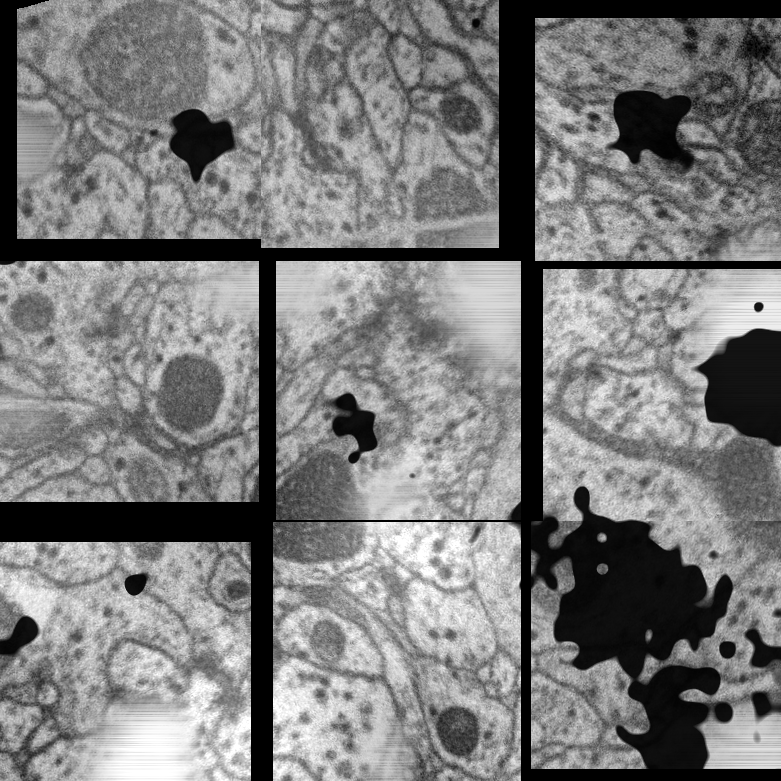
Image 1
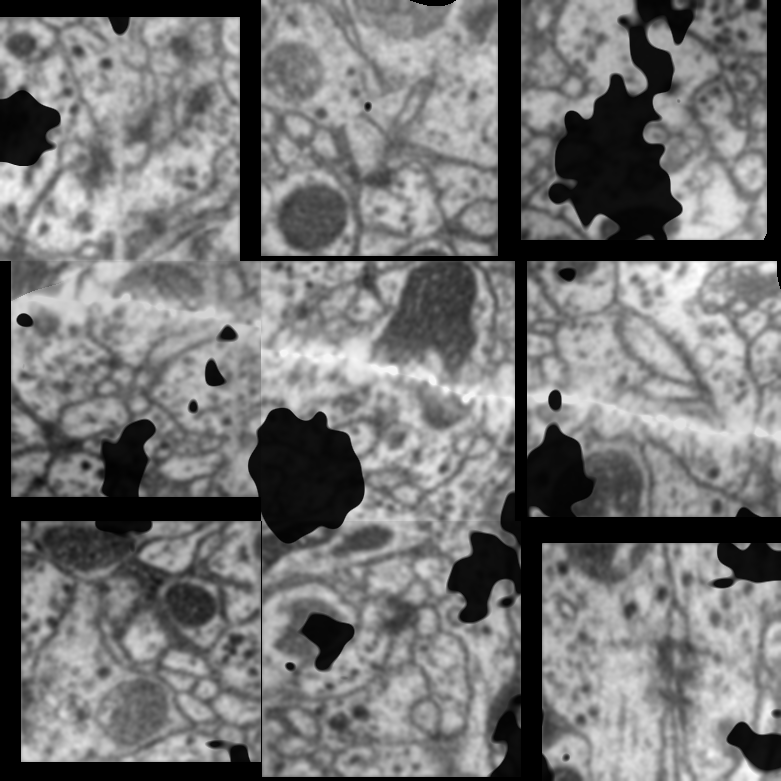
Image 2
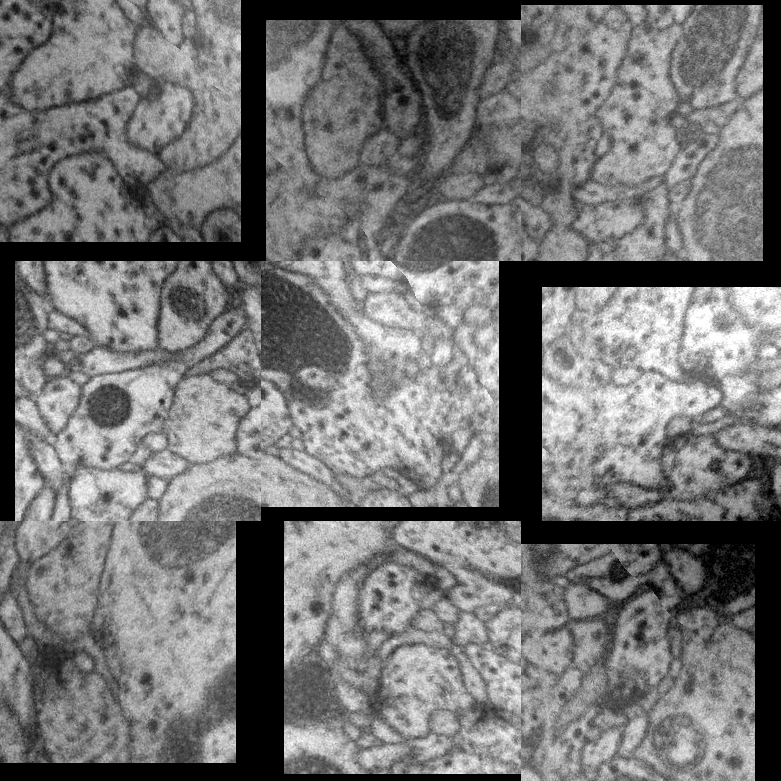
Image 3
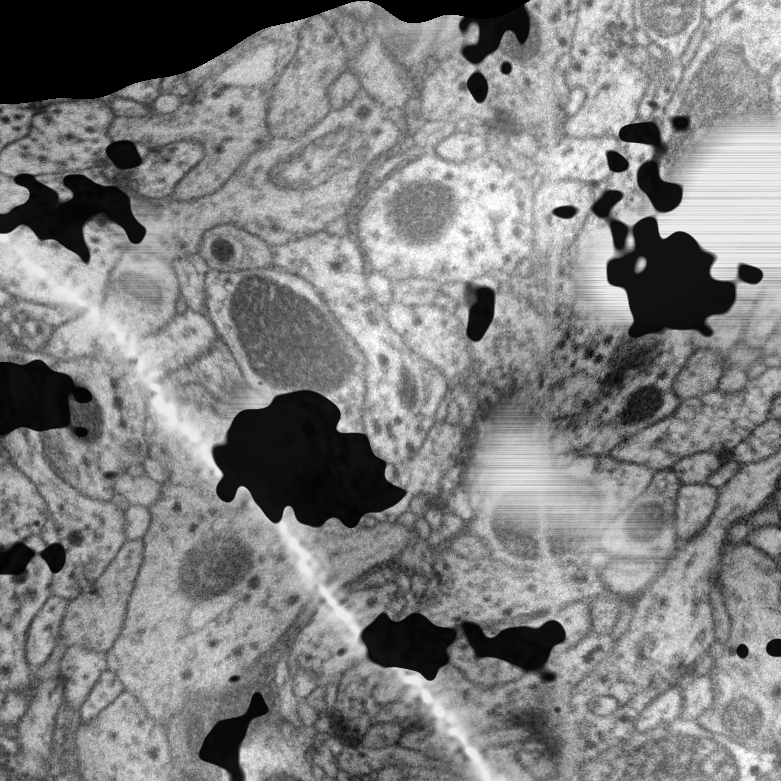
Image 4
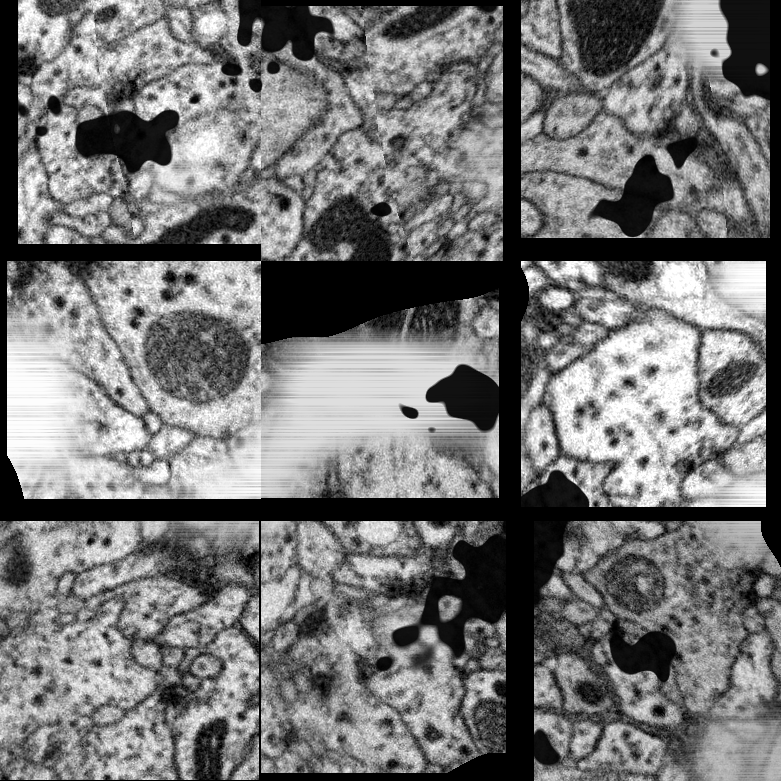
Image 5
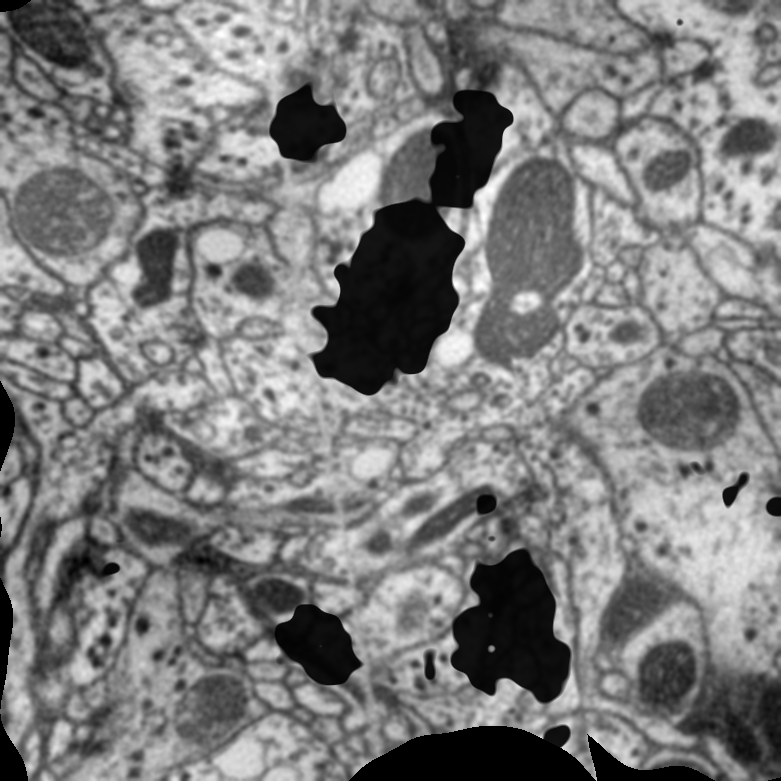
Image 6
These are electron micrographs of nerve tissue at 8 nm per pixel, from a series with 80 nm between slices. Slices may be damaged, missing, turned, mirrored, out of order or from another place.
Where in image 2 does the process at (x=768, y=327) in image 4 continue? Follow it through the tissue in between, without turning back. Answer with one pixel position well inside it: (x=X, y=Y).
(x=16, y=430)

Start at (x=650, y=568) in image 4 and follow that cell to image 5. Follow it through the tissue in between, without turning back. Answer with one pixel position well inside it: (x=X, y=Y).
(x=586, y=732)

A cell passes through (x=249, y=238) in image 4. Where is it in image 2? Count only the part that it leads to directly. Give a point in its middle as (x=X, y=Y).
(x=485, y=219)

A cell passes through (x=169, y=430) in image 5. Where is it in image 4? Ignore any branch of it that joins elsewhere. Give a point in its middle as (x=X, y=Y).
(x=139, y=491)

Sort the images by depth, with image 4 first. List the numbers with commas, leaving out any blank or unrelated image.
4, 1, 3, 5, 6, 2

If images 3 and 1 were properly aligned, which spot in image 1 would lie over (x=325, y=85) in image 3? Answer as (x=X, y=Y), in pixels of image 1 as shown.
(x=40, y=564)

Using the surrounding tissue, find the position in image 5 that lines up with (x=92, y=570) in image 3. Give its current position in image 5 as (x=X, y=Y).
(x=93, y=330)

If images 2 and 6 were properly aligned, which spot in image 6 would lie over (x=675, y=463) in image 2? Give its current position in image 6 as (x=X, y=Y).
(x=769, y=380)

